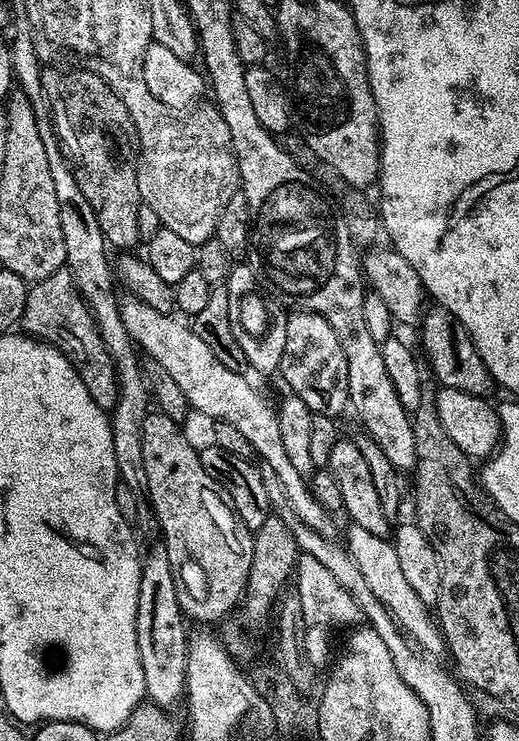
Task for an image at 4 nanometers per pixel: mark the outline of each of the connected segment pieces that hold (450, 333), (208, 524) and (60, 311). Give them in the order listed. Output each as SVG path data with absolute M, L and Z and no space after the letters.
M429 307L419 321L419 328L420 340L424 343L424 352L428 355L429 365L427 364L427 367L443 387L457 388L460 392L475 396L487 397L489 395L488 391L494 388L492 375L486 370L480 355L476 353L472 339L457 324L454 316L449 314L445 308Z
M159 410L149 411L142 422L142 460L145 463L148 483L146 496L147 499L152 499L152 508L156 511L160 532L164 535L162 548L170 558L180 609L189 621L201 620L201 625L212 626L215 620L223 621L241 603L250 574L254 533L236 517L236 511L222 495L214 478L210 478L210 474L200 468L192 455L192 449L188 448L192 440L180 433L179 426L177 421Z
M68 270L54 272L44 281L29 287L19 327L27 335L45 344L55 344L71 353L72 365L80 371L82 382L86 382L86 390L90 390L90 398L94 398L94 402L98 402L98 406L105 410L115 407L118 395L115 364L103 344L91 310L80 296L75 278Z

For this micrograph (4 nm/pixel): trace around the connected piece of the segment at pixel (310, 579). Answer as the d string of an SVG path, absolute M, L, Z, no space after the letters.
M305 554L296 561L294 591L300 595L302 602L304 655L308 657L311 664L323 666L326 663L325 665L327 665L329 663L328 651L332 648L332 631L335 628L348 630L361 623L362 615L358 602L338 584L330 570L326 570L326 567L322 566L317 558Z

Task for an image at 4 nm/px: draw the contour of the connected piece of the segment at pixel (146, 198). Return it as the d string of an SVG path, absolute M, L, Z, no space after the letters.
M215 103L203 104L186 111L156 104L156 156L144 156L144 168L136 168L142 203L158 214L163 227L194 246L215 237L226 202L241 191L230 130Z

